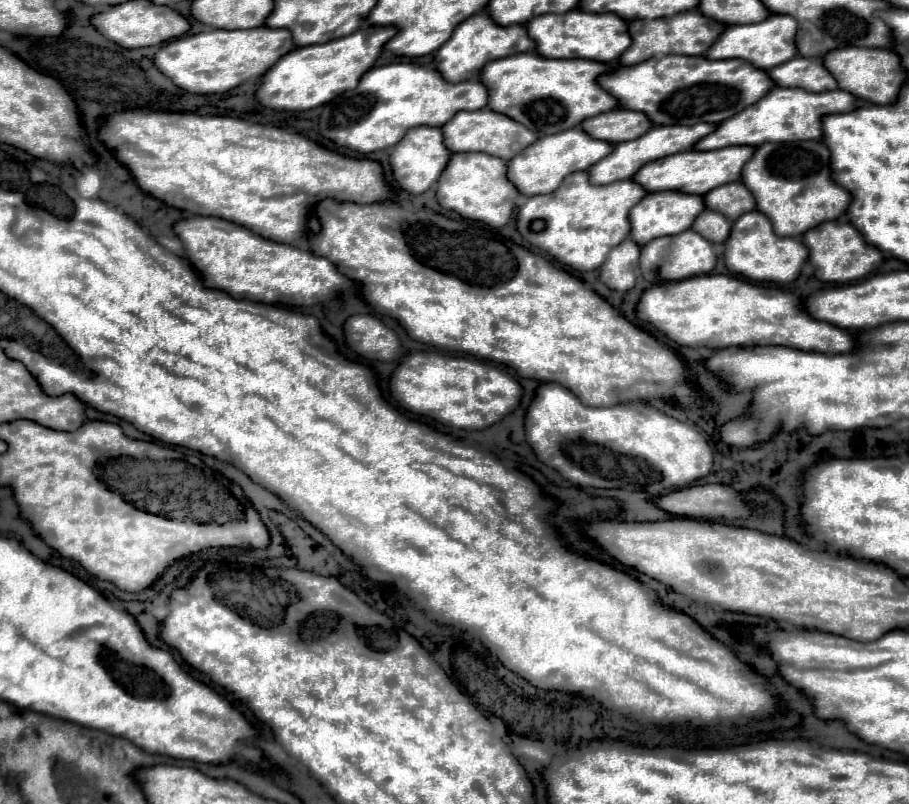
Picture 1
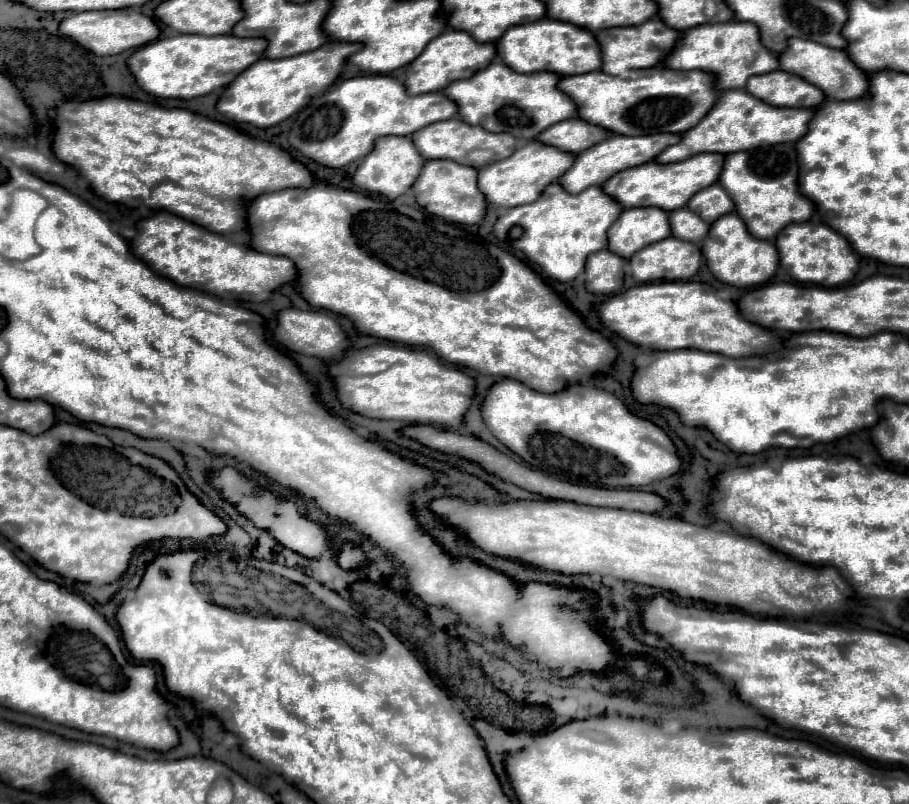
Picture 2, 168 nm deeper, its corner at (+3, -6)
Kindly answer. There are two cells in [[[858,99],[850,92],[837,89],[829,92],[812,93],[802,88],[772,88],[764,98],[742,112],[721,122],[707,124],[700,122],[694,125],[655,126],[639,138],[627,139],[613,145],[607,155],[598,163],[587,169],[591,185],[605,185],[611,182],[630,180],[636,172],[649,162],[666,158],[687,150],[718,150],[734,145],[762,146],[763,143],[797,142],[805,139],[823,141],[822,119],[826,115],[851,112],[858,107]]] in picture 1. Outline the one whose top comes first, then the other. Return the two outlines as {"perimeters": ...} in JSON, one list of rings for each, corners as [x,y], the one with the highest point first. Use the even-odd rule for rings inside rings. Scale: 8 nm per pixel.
{"perimeters":[[[[772,88],[764,98],[742,112],[717,124],[716,131],[707,134],[696,144],[695,150],[718,150],[734,145],[762,146],[763,143],[797,142],[805,139],[823,141],[822,119],[826,115],[851,112],[858,107],[858,99],[850,92],[837,89],[812,93],[802,88]]],[[[706,122],[694,125],[652,125],[651,130],[646,131],[646,134],[639,135],[639,138],[615,143],[607,155],[599,159],[598,163],[595,163],[594,166],[589,167],[587,173],[590,183],[591,185],[605,185],[611,182],[630,180],[642,166],[645,166],[649,162],[654,162],[654,160],[658,160],[659,158],[666,158],[666,156],[670,156],[671,154],[695,149],[696,144],[702,138],[716,131],[716,127],[716,124],[707,124]]]]}

